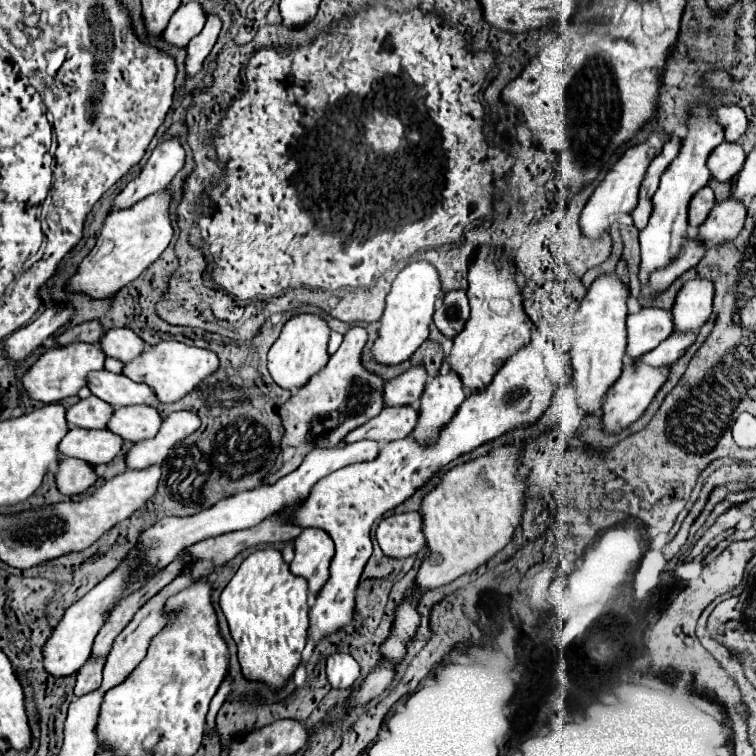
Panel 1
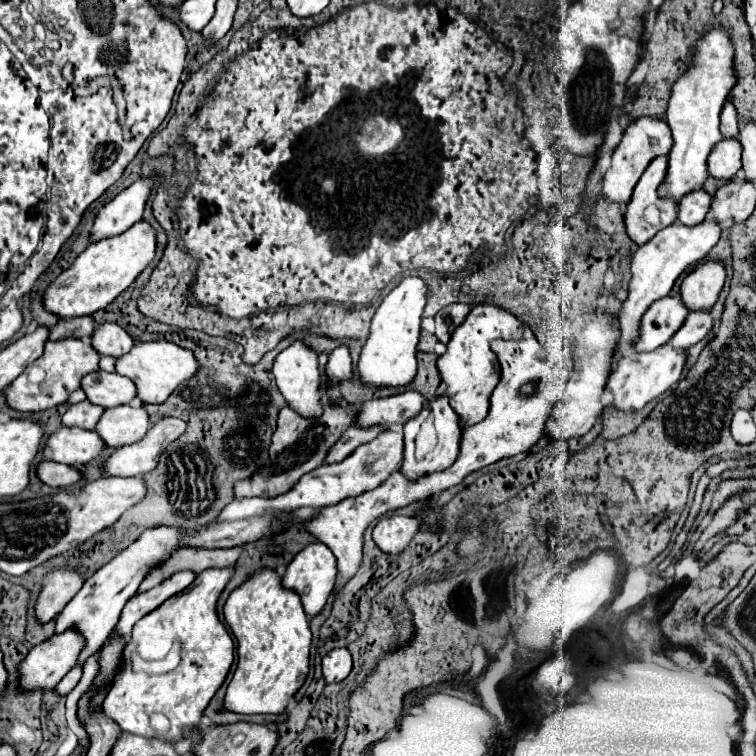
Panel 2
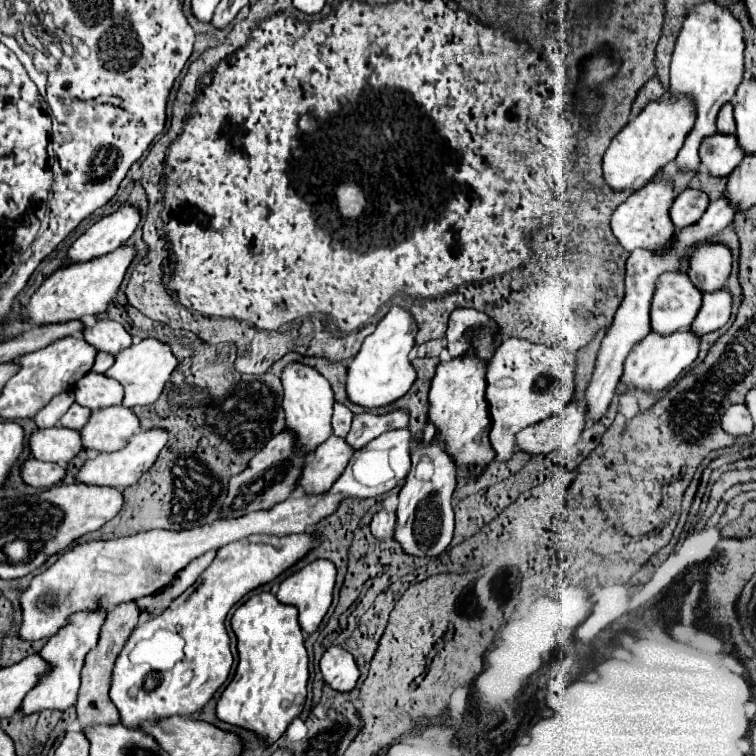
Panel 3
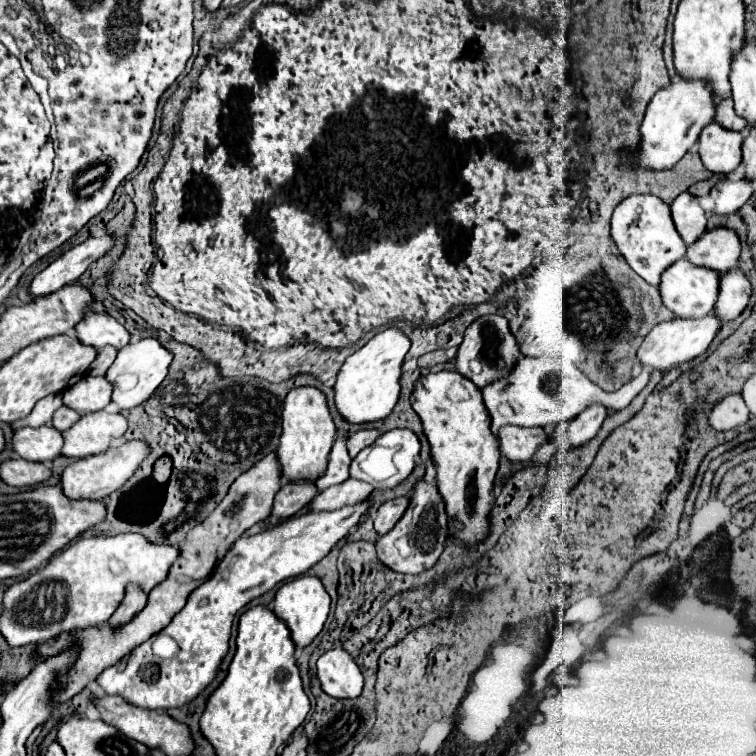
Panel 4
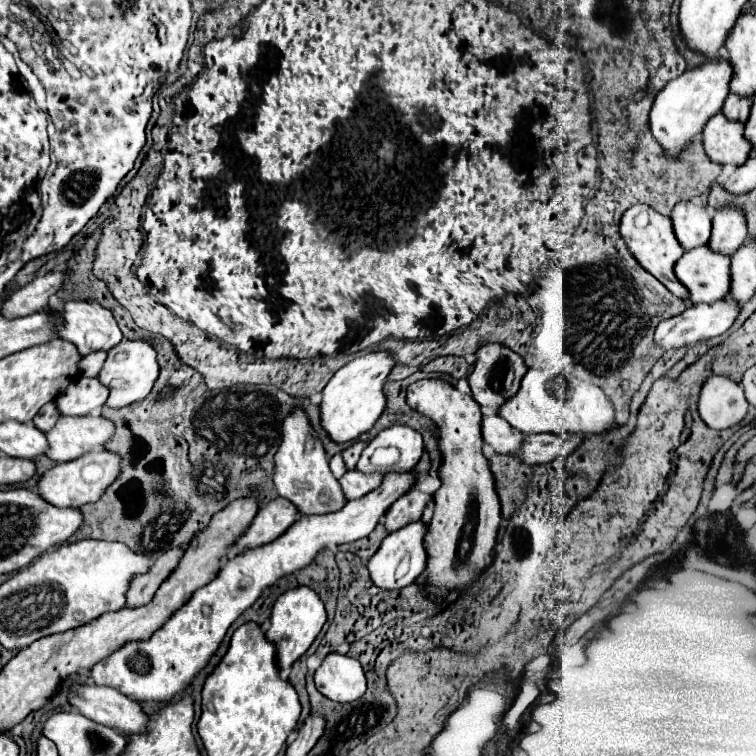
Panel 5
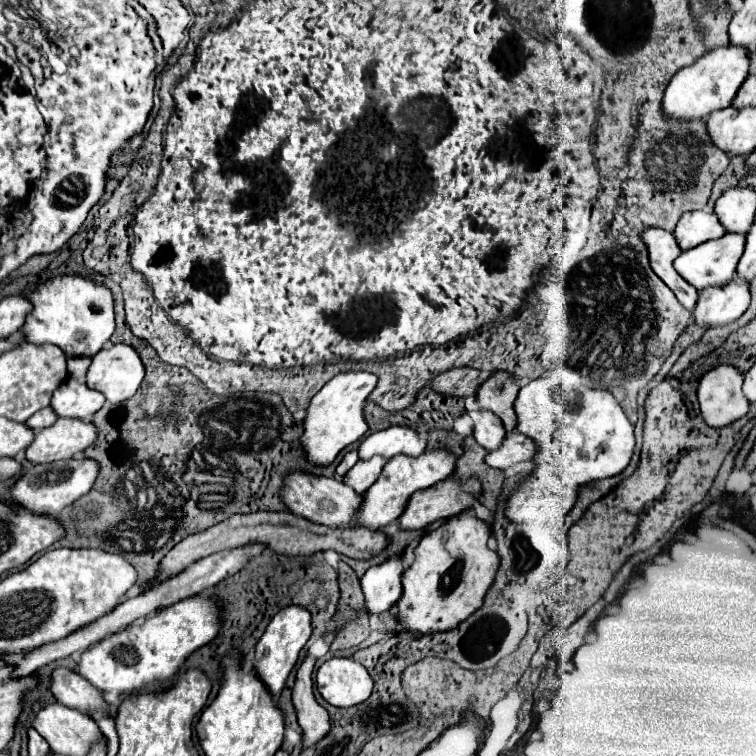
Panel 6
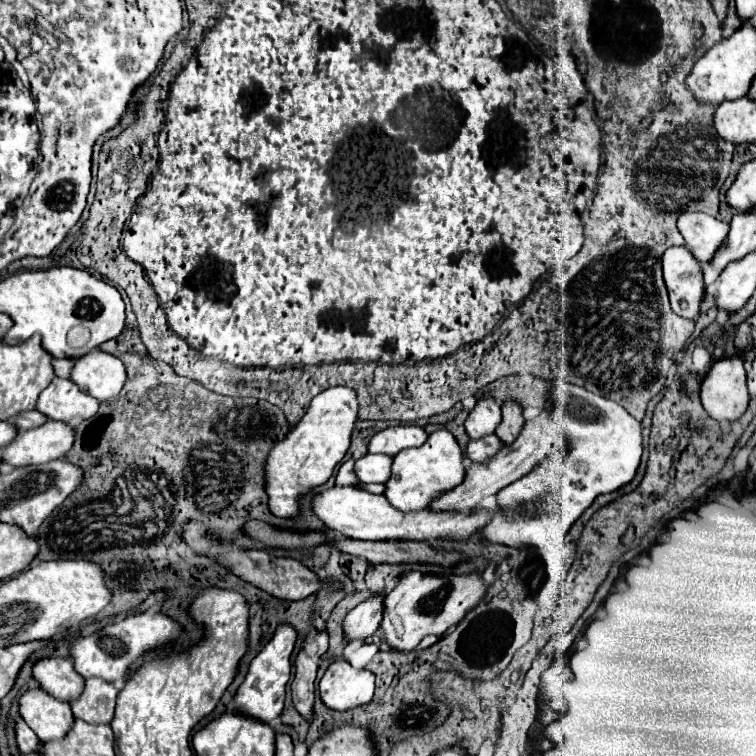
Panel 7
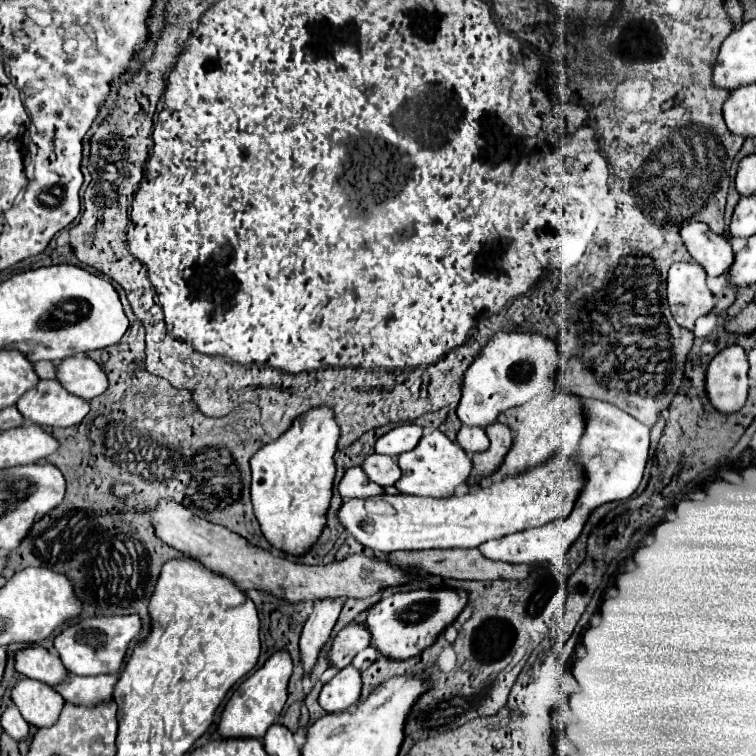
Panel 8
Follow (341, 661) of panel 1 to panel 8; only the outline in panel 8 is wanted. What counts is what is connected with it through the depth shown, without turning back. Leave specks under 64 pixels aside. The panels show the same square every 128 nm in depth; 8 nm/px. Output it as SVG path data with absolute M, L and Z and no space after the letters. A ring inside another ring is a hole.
M352 666L340 670L320 692L320 706L326 712L344 712L360 700L362 678Z

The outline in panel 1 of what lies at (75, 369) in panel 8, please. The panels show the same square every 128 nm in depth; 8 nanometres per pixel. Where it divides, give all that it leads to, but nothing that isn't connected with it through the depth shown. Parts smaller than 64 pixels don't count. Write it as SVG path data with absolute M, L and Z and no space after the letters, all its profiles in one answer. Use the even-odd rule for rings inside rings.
M168 340L146 348L136 360L126 362L122 374L134 382L148 384L160 402L176 402L182 396L190 394L200 384L200 380L210 376L216 368L218 368L218 356L214 352L192 348L176 340Z

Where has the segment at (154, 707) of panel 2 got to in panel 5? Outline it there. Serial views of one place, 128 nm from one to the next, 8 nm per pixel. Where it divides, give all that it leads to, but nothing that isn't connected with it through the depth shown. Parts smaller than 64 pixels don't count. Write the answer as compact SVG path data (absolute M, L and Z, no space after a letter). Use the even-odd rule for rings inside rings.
M392 472L392 476L384 476L380 488L368 492L368 496L348 500L348 504L340 512L322 514L322 516L302 516L302 520L294 522L280 538L272 544L264 544L260 548L252 548L234 556L226 562L226 566L218 572L218 576L196 590L192 598L178 608L168 622L158 628L144 642L128 642L120 646L112 656L100 660L92 670L90 678L98 686L112 686L134 700L152 700L152 702L168 702L176 694L180 694L192 678L206 666L208 658L218 650L222 638L230 624L278 578L292 574L304 566L308 566L314 556L328 544L344 544L354 542L368 536L378 520L388 512L388 508L404 496L418 480L418 472Z

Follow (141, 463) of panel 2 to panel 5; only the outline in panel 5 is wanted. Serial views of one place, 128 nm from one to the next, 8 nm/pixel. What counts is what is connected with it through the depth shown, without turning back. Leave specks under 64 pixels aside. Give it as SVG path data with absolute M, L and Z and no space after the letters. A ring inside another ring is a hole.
M98 450L64 464L56 464L48 472L44 472L38 478L36 492L52 506L78 508L82 504L96 502L104 494L104 490L118 478L118 474L120 474L120 456L108 450Z

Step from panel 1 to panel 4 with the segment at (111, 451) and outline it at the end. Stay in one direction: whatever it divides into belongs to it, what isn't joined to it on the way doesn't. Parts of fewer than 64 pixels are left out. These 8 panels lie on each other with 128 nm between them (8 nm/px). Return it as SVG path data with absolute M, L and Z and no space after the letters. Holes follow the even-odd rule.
M18 428L12 434L12 448L24 460L48 464L52 458L60 456L64 440L56 428Z

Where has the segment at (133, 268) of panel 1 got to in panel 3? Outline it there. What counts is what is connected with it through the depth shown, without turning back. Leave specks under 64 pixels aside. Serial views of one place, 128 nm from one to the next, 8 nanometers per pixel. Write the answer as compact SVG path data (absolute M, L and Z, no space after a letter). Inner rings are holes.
M120 246L114 252L94 258L84 264L72 264L68 268L62 268L54 272L50 278L44 280L44 284L34 292L30 298L30 304L22 308L22 320L32 322L36 326L40 324L62 324L68 320L82 320L82 316L94 316L100 312L106 312L110 300L118 292L124 274L134 260L134 248L132 246Z

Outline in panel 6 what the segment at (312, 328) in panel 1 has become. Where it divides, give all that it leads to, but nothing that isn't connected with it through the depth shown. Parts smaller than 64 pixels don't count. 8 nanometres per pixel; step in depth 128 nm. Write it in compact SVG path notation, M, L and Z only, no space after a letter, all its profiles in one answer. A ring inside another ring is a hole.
M294 472L286 478L282 500L294 514L298 514L306 520L312 520L316 524L324 524L324 526L332 526L332 528L354 528L356 512L360 510L360 504L364 502L364 494L354 492L348 484L342 484L334 478Z

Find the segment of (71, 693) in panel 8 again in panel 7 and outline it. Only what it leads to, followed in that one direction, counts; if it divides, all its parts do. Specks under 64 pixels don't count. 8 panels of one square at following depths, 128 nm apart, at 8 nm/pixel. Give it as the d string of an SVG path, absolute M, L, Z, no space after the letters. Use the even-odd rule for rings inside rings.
M86 680L84 692L70 702L70 708L76 718L82 718L90 724L110 724L114 716L118 688L114 682L106 680Z

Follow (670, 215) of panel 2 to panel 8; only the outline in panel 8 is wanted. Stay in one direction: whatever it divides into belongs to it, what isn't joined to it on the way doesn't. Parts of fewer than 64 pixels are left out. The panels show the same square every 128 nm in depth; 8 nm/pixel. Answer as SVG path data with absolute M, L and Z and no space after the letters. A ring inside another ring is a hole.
M676 262L668 272L668 304L674 320L692 330L696 318L714 308L714 296L706 286L706 274L700 264Z

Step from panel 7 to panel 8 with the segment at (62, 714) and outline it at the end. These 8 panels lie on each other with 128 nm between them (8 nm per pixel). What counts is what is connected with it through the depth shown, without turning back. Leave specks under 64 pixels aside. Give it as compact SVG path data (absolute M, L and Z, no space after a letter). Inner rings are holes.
M22 678L14 684L12 702L18 706L26 722L36 728L52 726L64 708L64 698L60 694L44 682L30 678Z

